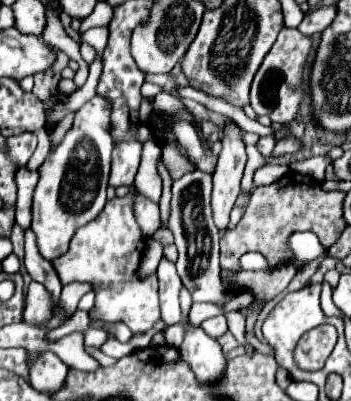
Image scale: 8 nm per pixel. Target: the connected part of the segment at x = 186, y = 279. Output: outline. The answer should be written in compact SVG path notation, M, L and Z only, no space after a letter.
M192 170L172 184L172 212L168 228L172 230L178 246L178 262L176 270L184 288L192 294L194 302L212 302L218 308L224 308L226 288L220 280L220 262L218 262L218 240L220 232L212 220L210 208L210 192L212 192L212 174L202 170Z

